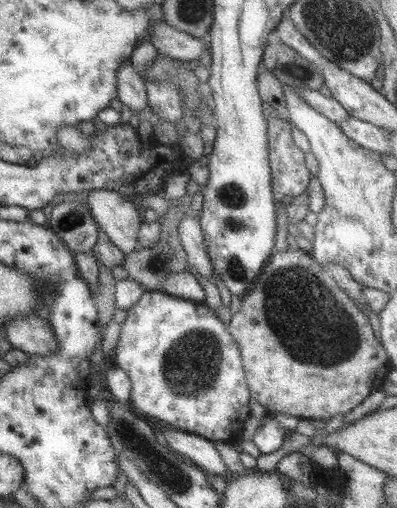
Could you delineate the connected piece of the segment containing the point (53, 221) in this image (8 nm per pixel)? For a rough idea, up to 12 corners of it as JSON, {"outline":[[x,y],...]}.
{"outline":[[60,201],[48,226],[74,253],[91,252],[99,224],[86,201]]}

